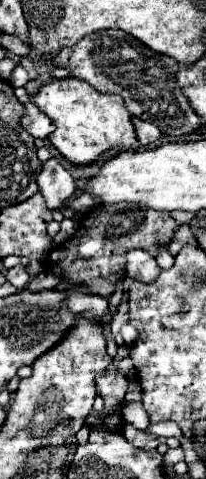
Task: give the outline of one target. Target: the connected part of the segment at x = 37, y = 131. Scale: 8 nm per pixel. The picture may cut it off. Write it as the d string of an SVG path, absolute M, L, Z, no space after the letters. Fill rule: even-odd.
M32 101L24 105L24 115L20 123L32 137L38 137L38 139L46 139L54 131L54 121L46 117Z

